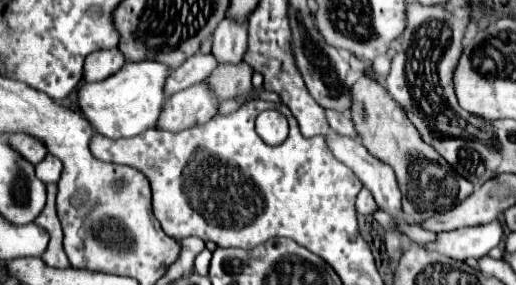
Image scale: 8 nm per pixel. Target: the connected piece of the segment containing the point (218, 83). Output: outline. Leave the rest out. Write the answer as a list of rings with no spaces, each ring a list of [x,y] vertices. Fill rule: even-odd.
[[[245,61],[237,65],[223,63],[207,77],[207,83],[213,87],[217,99],[223,101],[253,91],[251,77],[253,77],[253,67],[249,67],[249,63]]]

